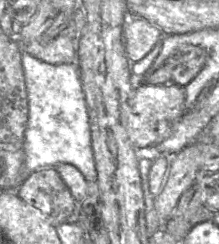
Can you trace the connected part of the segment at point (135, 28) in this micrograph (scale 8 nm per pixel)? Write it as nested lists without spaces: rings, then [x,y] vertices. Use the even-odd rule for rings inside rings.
[[[128,16],[123,28],[123,41],[130,62],[143,59],[164,35],[159,27],[146,19]]]

